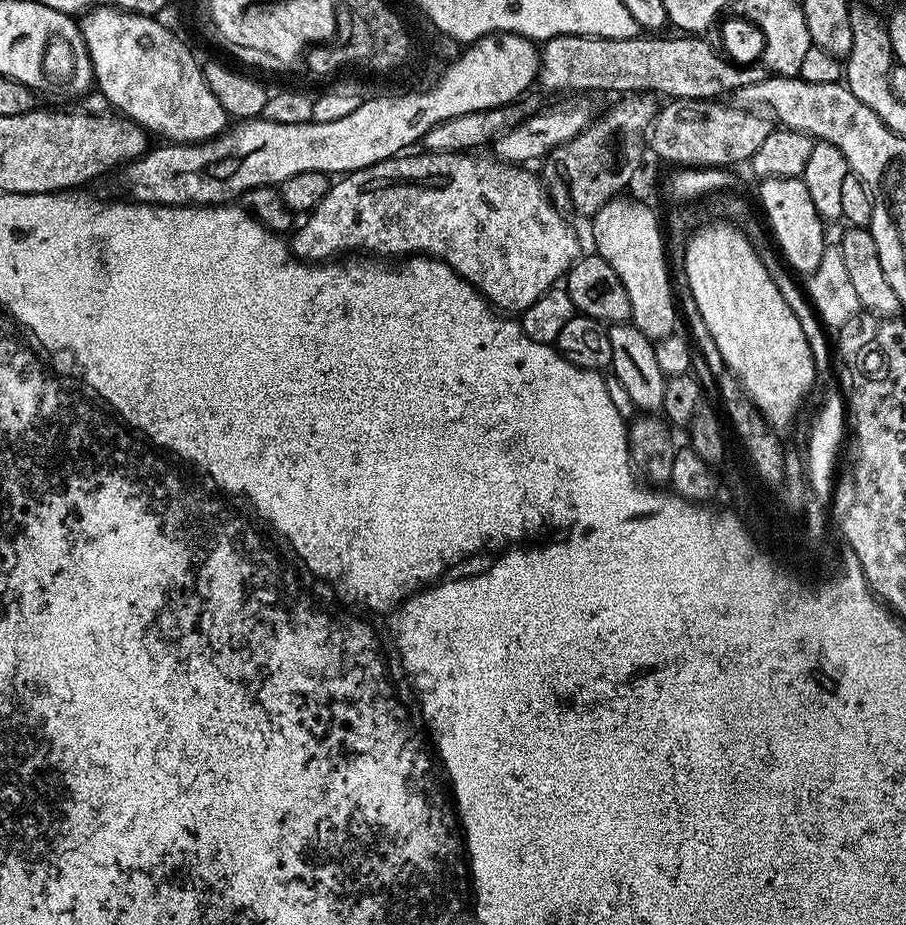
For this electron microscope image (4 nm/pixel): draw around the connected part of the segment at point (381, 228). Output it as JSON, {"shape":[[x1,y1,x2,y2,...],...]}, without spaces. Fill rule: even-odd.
{"shape":[[420,150,420,153,418,153,417,156,408,155,412,154,401,154,398,156,391,156,389,160,383,160,382,162,378,162,377,164,375,164,374,166,370,166,369,168,363,168,362,170,358,170,357,172,349,172,347,174,341,175,339,179,337,179,340,181,338,181,337,184,335,181,335,183,333,183,331,187,329,187,328,193,325,194,322,198,322,202,318,202,318,206,316,208,313,208,311,212,307,213,305,220,308,221,306,221,305,224,301,226,301,228,299,225,299,227,297,227,295,231,291,233,290,251,292,255,295,256,296,259,301,262,328,262,331,261,333,258,343,257,345,254,379,254,381,257,384,258,389,258,388,256,396,256,395,258,407,258,417,254,423,254,425,256,439,258,443,260,445,264,449,264,450,267,452,267,454,271,456,271,457,274,459,274,459,276,463,278,463,280,465,280,466,282,470,282,474,287,476,287,476,289,483,294,485,300,487,300,489,304,495,306,497,309,503,310,505,313,508,314,519,314,521,312,525,312,525,310,527,310,528,307,530,307,531,304,535,302,537,298,546,291,547,288,553,287,553,285,555,285,557,281,559,281,556,280,559,278,559,276,561,279,561,277,563,277,565,273,567,273,568,269,571,268,572,265,580,259,582,255,582,249,580,249,580,240,578,237,576,237,575,230,572,229,566,221,564,221,564,219,566,219,565,213,561,211,561,209,557,208,555,203,548,196,548,190,544,187,543,179,541,179,541,177,537,175,537,173,535,176,534,173,527,172,529,170,527,167,517,166,515,164,506,164,496,158,491,158,492,160,487,160,486,157,480,156,484,154,469,154,467,152,430,152,427,150]]}

